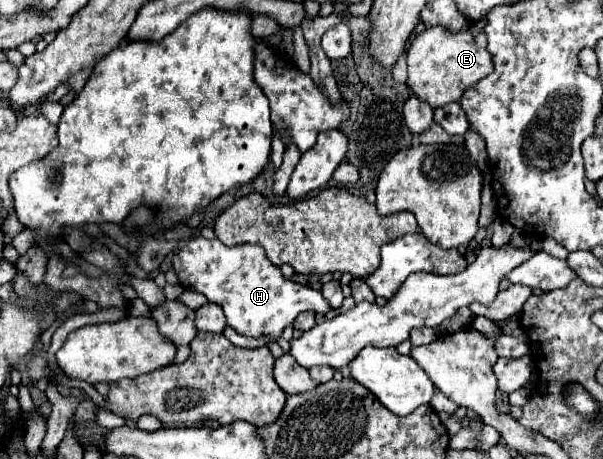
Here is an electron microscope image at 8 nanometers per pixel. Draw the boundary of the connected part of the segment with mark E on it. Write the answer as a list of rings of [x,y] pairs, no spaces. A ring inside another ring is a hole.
[[[438,26],[416,34],[416,38],[410,42],[406,50],[406,62],[408,62],[406,84],[420,100],[428,102],[432,108],[450,102],[460,102],[462,92],[470,84],[476,84],[478,80],[494,72],[492,54],[486,48],[486,36],[482,36],[482,32],[476,38],[470,32],[450,34]]]

